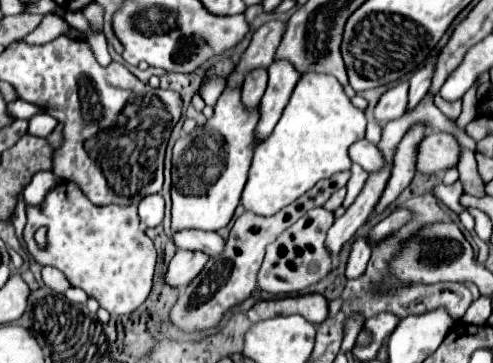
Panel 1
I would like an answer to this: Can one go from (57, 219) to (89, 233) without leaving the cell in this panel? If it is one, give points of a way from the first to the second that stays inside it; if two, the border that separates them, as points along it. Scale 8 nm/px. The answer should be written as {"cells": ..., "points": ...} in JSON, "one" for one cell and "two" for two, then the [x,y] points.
{"cells":"one","points":[[74,221]]}

